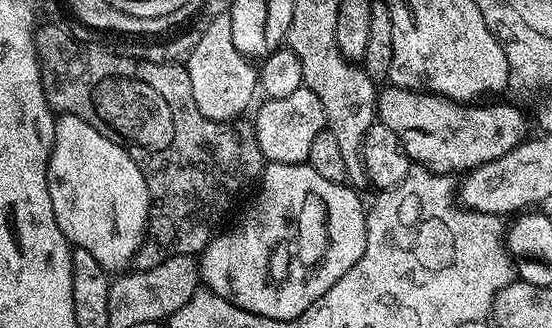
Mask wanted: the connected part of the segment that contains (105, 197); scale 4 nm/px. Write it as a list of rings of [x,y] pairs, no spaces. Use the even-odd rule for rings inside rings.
[[[59,115],[54,122],[54,149],[48,162],[48,194],[56,214],[58,229],[66,235],[74,248],[83,248],[111,274],[131,267],[136,250],[146,233],[146,219],[150,213],[150,195],[140,174],[140,166],[116,142],[104,138],[100,130],[92,130],[88,122],[75,116]]]

